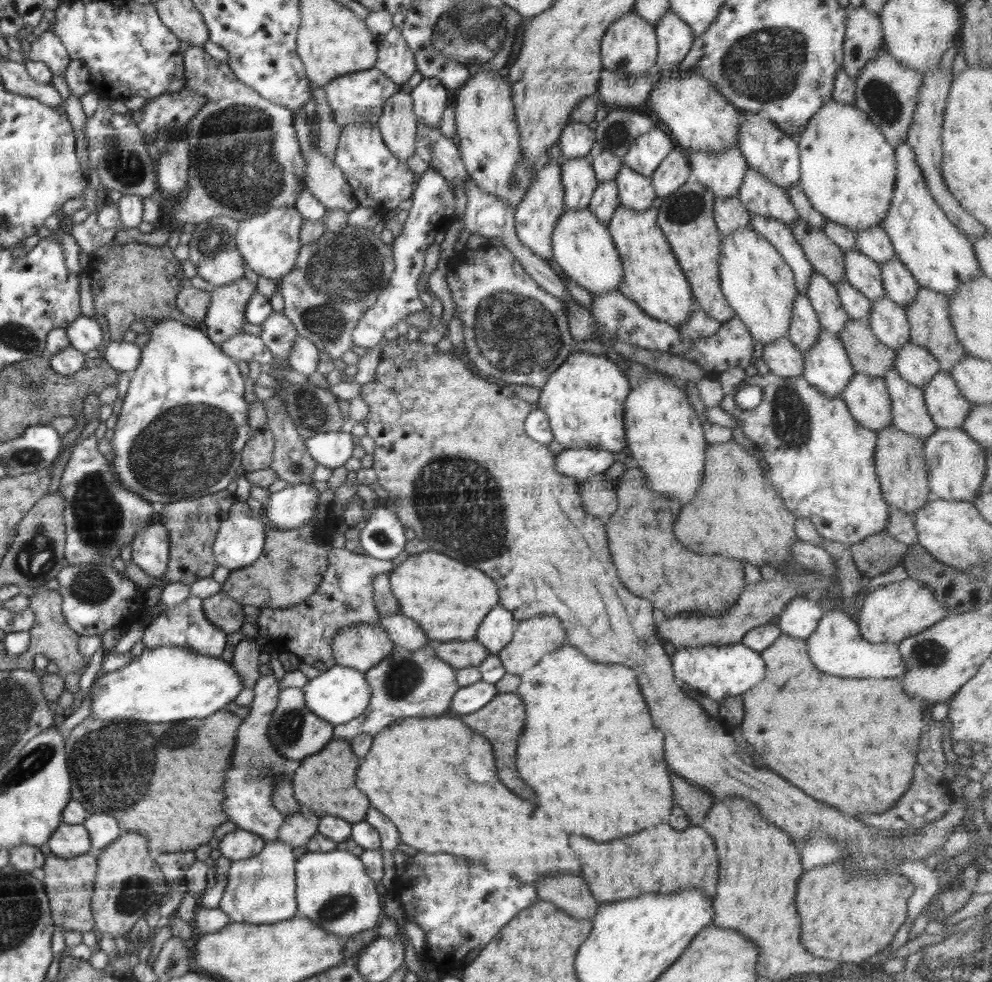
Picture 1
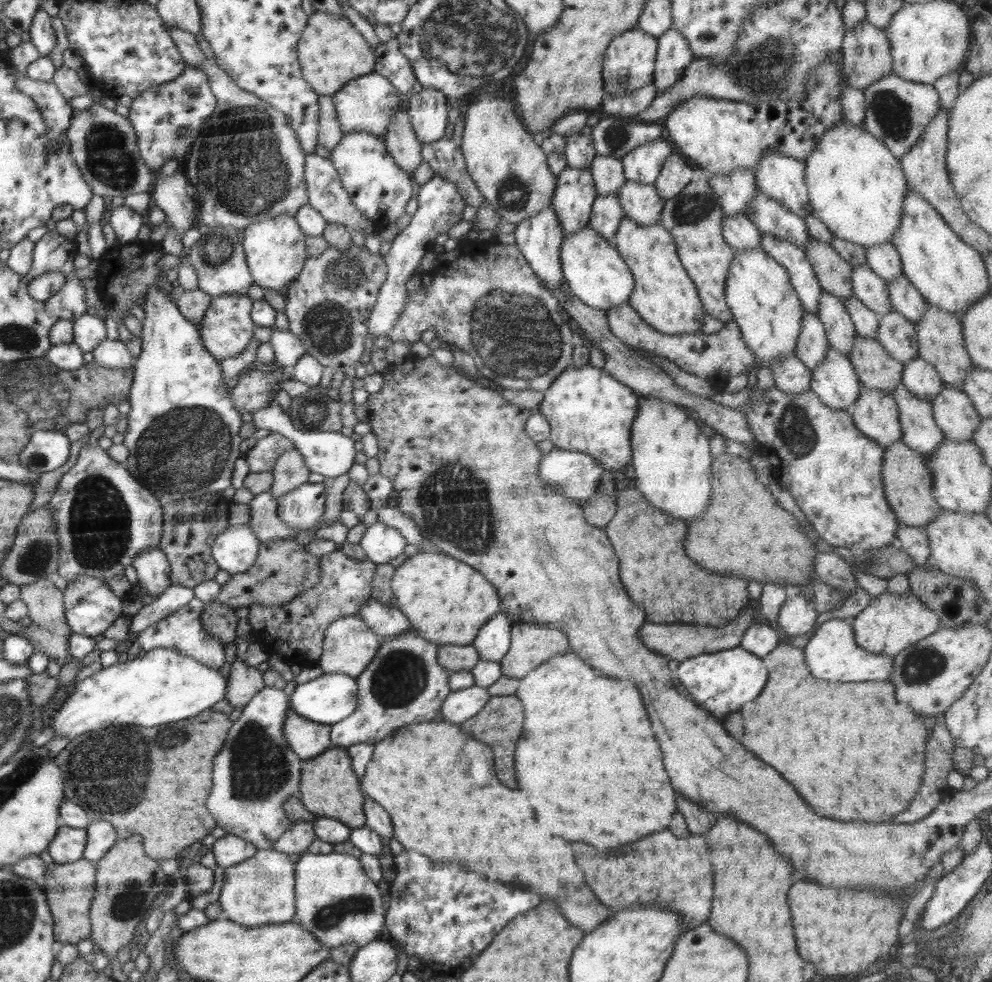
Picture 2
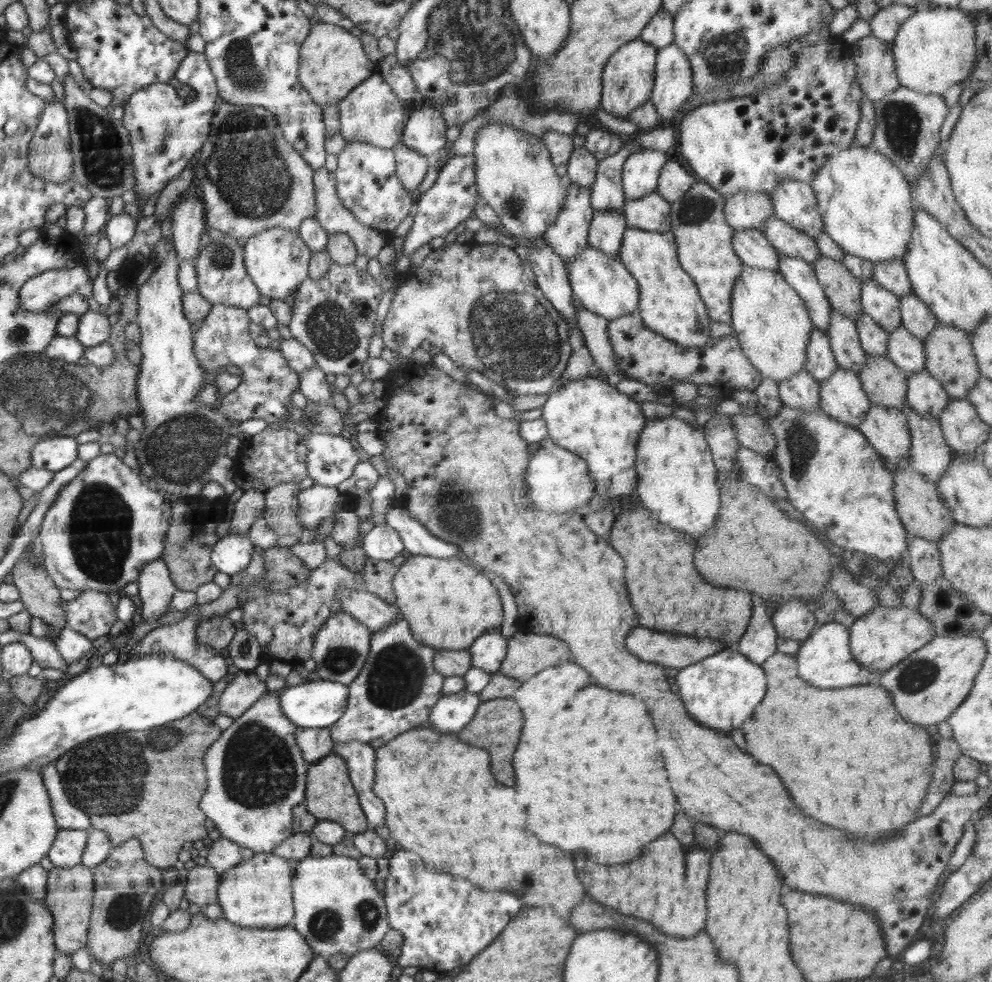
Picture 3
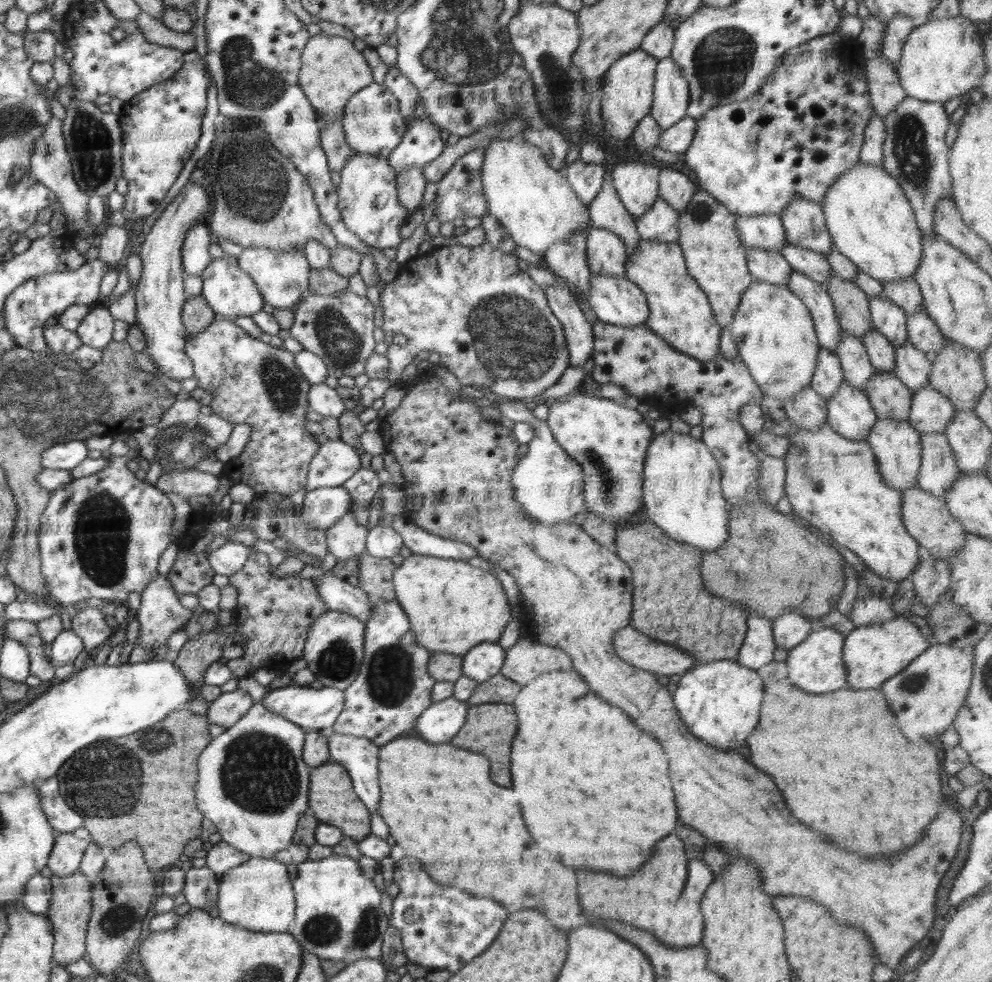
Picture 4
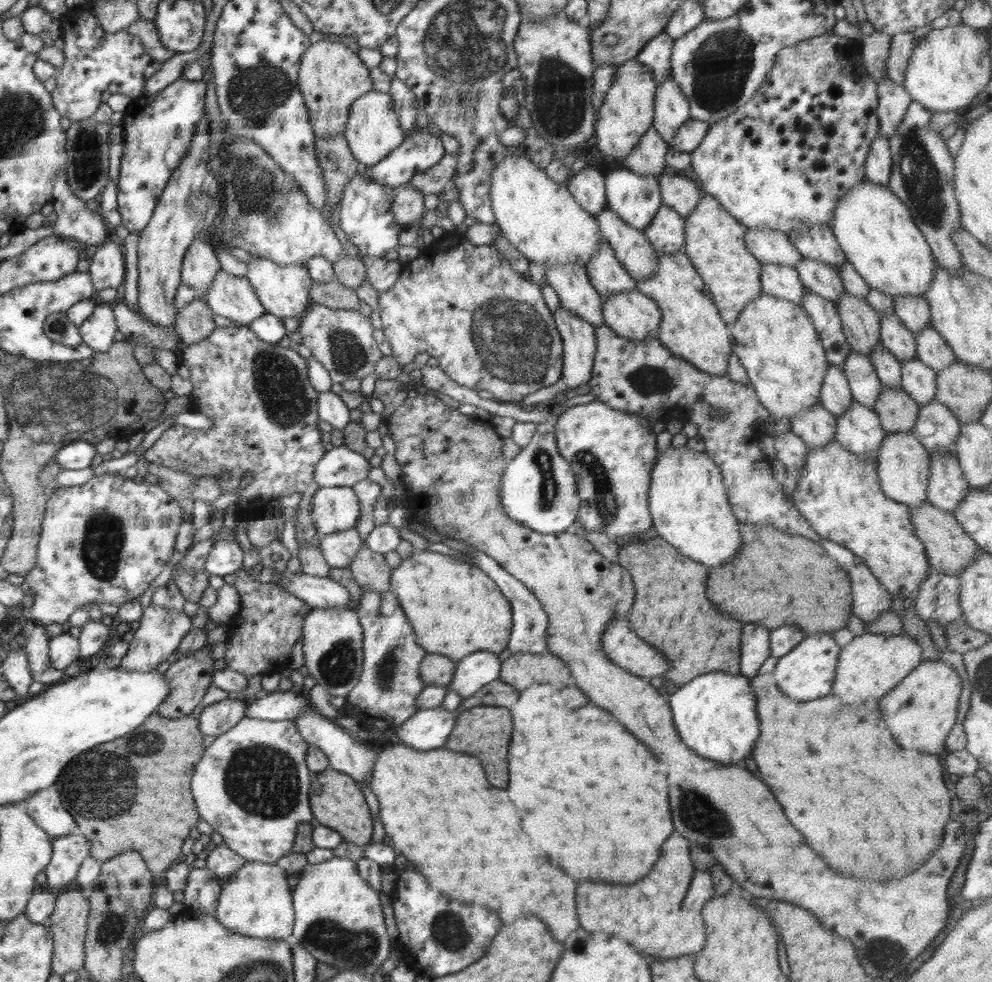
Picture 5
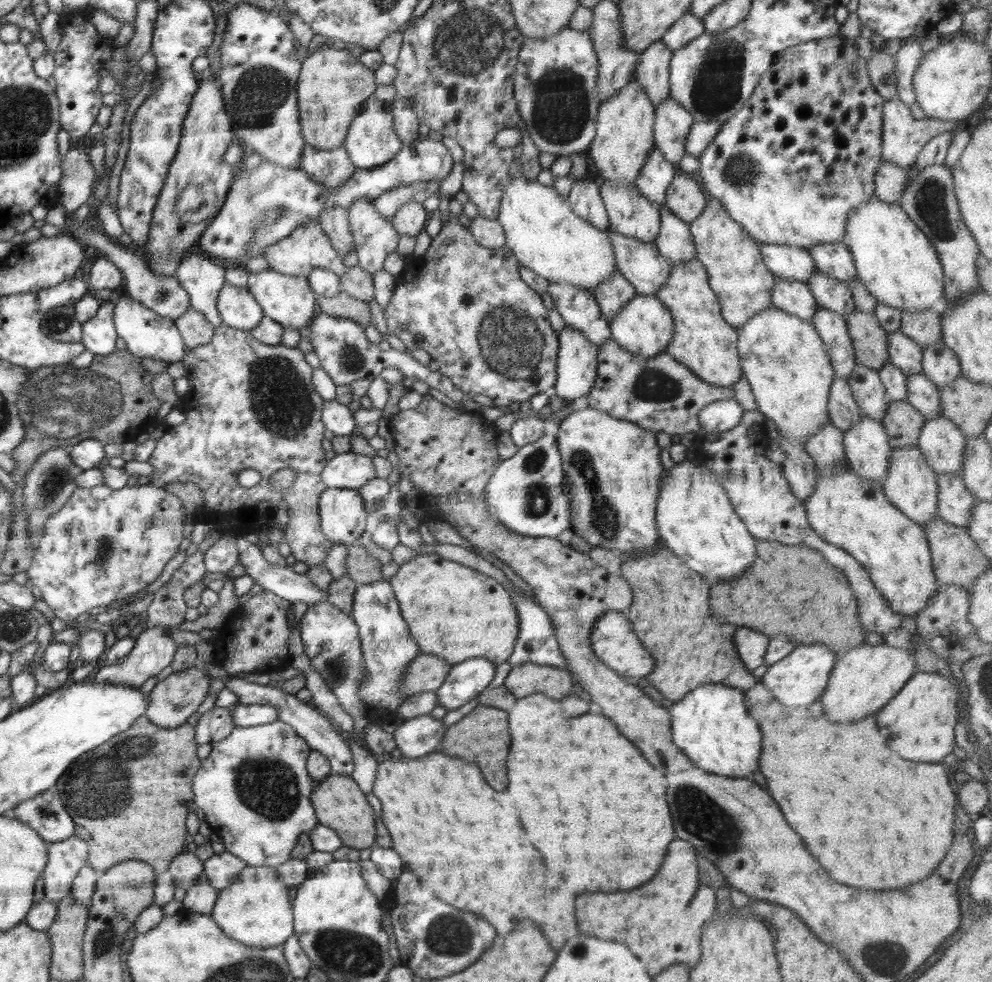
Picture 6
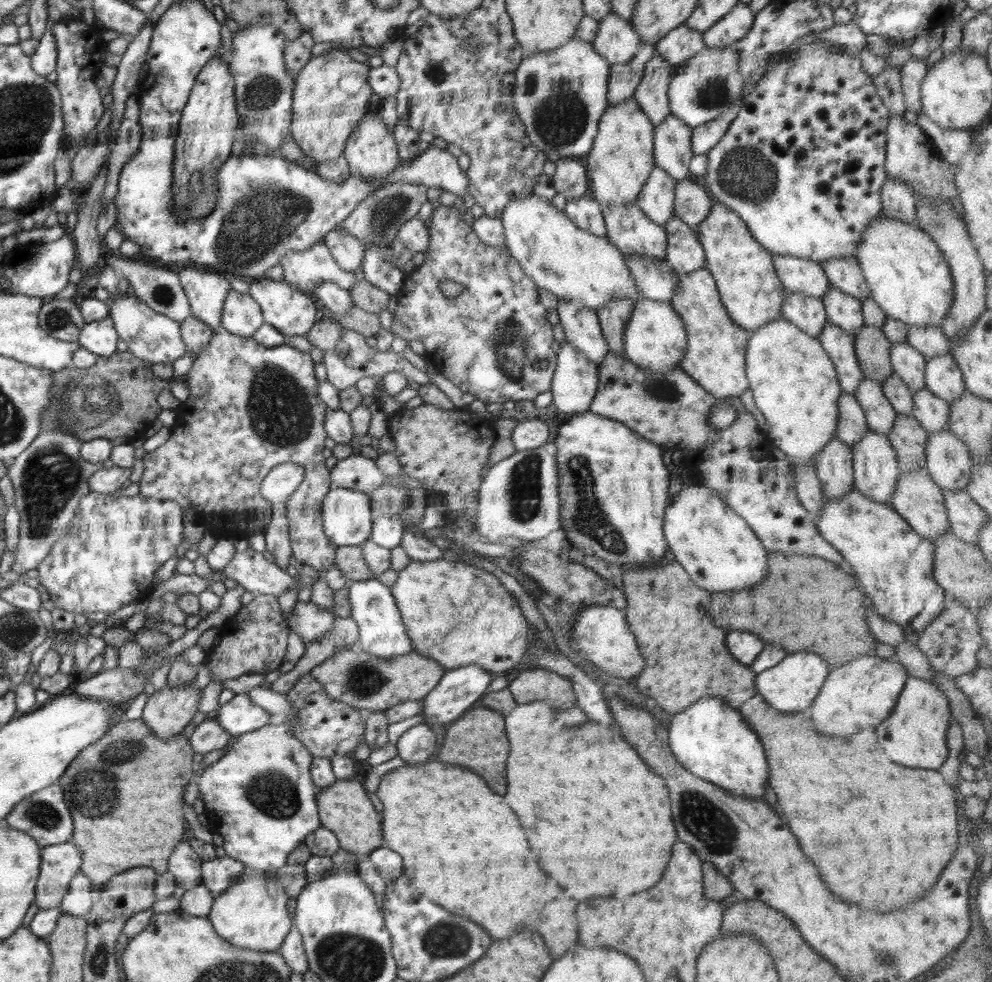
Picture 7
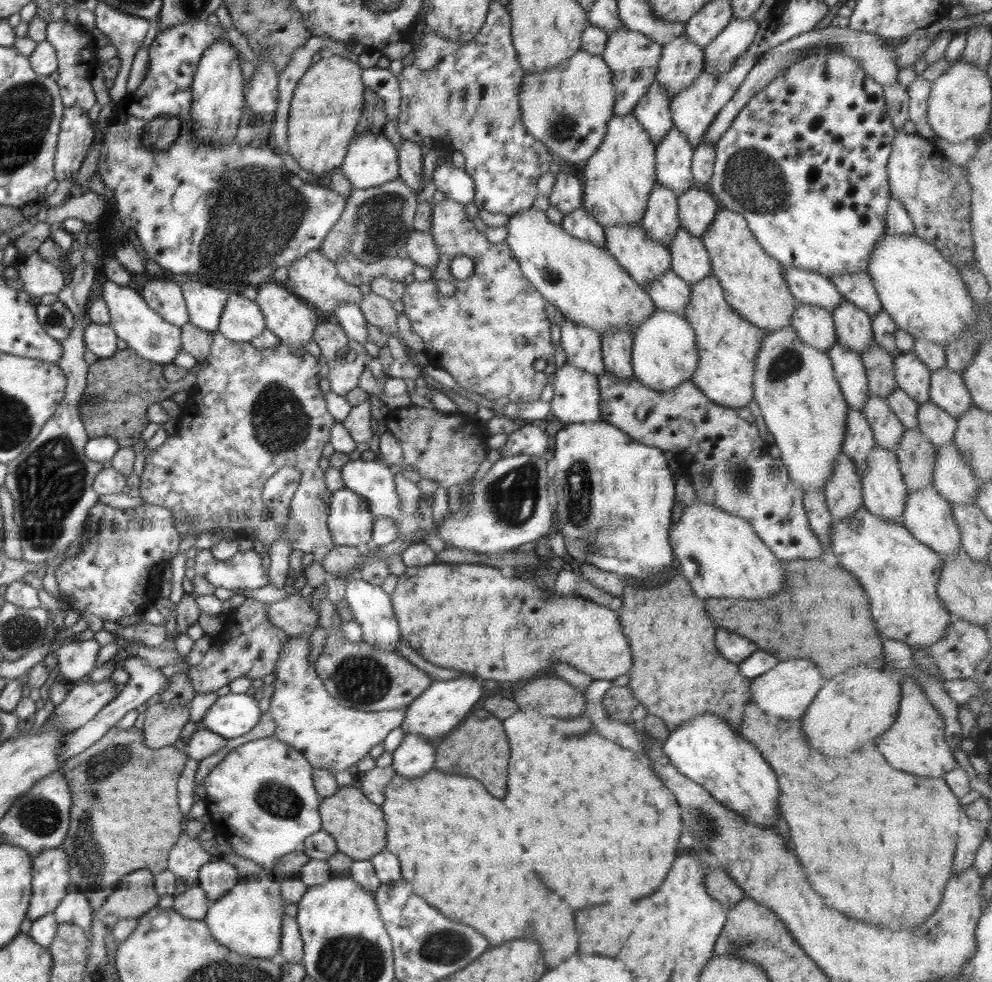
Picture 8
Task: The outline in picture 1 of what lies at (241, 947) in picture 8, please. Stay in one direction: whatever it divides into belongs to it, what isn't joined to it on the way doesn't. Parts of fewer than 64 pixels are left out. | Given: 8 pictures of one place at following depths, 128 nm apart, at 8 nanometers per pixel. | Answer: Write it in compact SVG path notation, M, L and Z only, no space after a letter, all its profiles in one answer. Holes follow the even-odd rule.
M280 840L267 842L264 848L250 859L232 861L228 883L219 903L233 922L250 925L271 925L287 921L297 911L295 864L293 846Z

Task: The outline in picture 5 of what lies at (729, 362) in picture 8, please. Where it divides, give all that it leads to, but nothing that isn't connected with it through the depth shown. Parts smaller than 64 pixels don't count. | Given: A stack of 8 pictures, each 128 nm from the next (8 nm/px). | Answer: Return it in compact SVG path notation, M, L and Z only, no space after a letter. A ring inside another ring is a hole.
M684 251L660 254L657 273L652 278L642 278L636 286L659 306L661 316L657 338L672 355L710 374L722 376L727 373L728 357L732 352L730 325L722 322L713 294Z

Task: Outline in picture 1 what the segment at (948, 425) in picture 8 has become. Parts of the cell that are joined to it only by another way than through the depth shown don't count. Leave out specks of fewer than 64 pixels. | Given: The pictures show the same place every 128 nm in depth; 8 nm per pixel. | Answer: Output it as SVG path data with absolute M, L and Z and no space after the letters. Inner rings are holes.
M883 296L880 300L872 300L871 311L867 320L870 329L878 341L896 352L900 351L906 342L910 341L910 323L908 322L907 310L898 303Z

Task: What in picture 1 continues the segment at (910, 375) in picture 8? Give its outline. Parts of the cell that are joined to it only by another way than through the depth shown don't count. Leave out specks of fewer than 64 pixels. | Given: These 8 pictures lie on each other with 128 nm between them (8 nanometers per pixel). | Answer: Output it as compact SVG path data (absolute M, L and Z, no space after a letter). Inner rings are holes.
M858 249L844 251L845 278L871 302L885 296L881 265Z

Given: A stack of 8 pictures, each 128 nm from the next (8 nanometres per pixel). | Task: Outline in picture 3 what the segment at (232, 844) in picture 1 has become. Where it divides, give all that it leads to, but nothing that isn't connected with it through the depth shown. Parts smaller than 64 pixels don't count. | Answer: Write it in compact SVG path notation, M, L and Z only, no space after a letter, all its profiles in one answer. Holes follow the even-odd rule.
M219 838L216 842L208 843L208 865L220 876L226 871L246 862L255 855L252 849L240 846L226 838Z

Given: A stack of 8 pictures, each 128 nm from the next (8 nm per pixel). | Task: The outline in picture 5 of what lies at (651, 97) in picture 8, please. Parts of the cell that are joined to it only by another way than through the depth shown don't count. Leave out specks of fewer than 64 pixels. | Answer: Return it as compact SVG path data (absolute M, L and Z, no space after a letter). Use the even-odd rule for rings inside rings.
M662 32L649 40L646 46L635 56L639 62L651 68L654 82L657 85L669 78L673 44L674 40Z

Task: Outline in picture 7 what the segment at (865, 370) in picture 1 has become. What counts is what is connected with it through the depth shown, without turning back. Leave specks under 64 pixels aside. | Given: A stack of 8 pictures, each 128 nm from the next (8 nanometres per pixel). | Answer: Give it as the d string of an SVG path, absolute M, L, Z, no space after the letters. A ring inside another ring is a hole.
M898 414L887 435L897 456L900 472L926 468L926 447L929 434L911 415Z

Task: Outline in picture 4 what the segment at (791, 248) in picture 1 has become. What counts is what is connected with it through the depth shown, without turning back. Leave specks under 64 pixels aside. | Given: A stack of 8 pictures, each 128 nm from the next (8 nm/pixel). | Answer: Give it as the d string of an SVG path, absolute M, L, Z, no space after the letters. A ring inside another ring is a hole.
M799 270L791 272L788 288L808 307L819 347L834 353L840 342L840 330L842 329L836 319L834 305L826 288Z

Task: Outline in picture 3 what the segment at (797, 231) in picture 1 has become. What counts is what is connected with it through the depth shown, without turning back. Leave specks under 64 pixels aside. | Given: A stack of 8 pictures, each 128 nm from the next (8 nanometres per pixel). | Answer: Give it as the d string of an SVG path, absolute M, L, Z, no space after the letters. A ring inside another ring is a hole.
M821 254L814 264L817 281L824 289L830 306L844 317L855 321L863 314L861 280L856 278L843 263Z

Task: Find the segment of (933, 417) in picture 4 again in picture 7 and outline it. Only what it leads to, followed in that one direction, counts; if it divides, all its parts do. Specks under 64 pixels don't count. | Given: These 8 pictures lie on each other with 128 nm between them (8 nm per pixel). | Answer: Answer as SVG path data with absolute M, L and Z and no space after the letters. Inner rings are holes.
M947 428L928 432L926 469L932 480L946 490L965 490L974 463L967 446Z

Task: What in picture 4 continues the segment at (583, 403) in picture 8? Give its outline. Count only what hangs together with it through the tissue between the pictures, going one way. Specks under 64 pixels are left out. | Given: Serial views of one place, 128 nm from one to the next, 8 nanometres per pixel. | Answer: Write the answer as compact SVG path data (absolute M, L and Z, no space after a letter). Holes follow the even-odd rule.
M564 285L544 289L550 310L562 324L566 347L570 354L569 366L582 366L593 357L593 326L578 305L577 297Z

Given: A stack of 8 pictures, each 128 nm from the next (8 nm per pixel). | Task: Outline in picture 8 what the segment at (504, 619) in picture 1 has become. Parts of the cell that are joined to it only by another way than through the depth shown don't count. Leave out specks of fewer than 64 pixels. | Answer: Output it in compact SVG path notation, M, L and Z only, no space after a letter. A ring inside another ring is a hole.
M471 673L458 678L434 681L416 700L405 709L401 728L405 734L419 734L432 741L438 741L455 729L482 698L483 679Z

